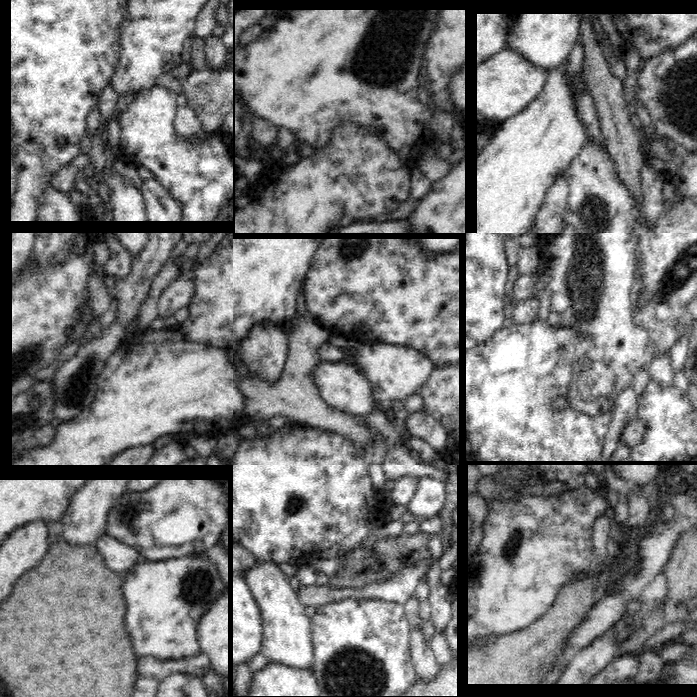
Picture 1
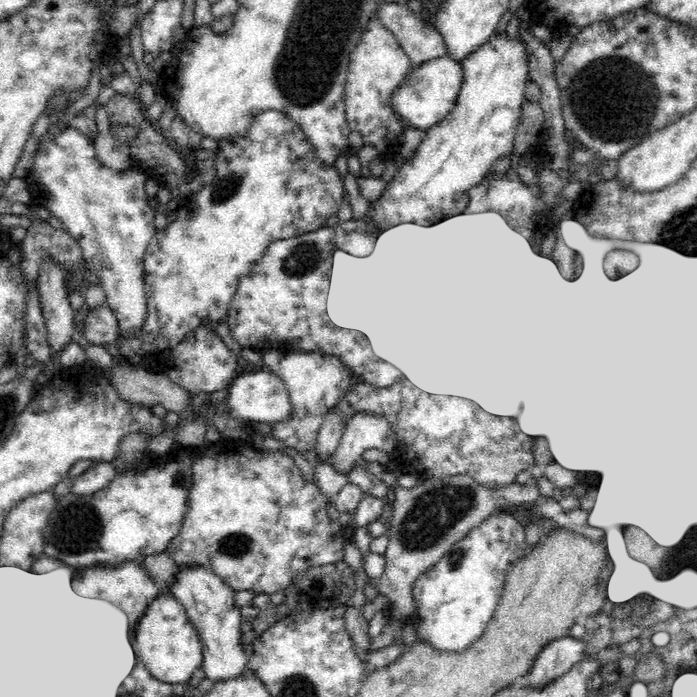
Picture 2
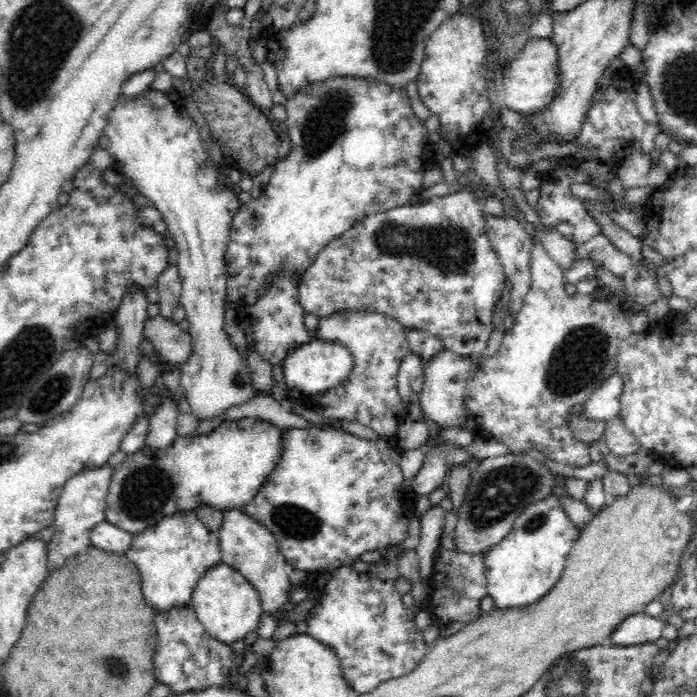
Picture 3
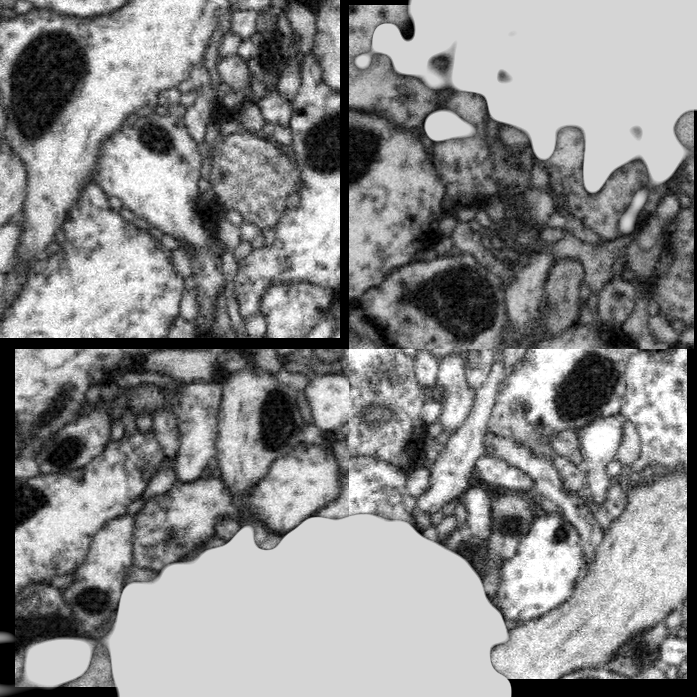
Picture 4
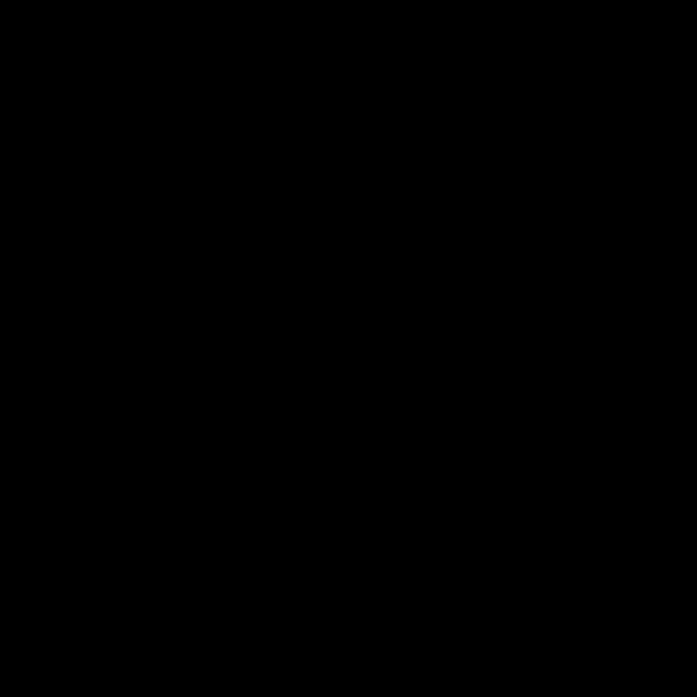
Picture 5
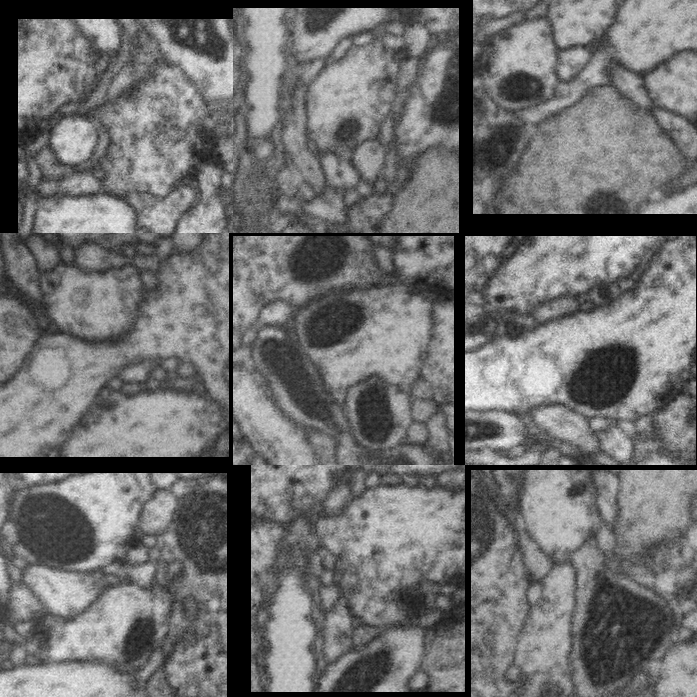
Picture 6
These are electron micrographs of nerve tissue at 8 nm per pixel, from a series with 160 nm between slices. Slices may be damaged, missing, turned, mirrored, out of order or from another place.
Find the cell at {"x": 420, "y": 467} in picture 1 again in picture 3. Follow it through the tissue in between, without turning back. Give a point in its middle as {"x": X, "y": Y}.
{"x": 442, "y": 398}

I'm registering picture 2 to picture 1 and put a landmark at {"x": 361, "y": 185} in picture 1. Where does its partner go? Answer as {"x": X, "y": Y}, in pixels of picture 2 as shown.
{"x": 282, "y": 200}

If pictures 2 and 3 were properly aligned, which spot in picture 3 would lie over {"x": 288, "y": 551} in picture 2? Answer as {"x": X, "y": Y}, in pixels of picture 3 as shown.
{"x": 353, "y": 526}

